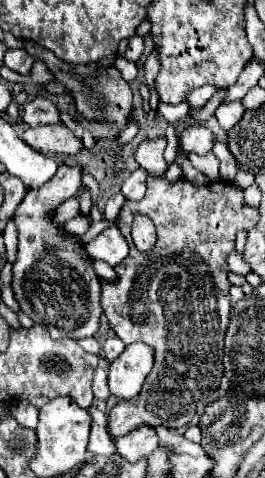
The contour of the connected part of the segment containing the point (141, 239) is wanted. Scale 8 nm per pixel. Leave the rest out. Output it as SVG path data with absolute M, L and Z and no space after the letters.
M136 216L132 224L132 240L140 252L148 252L156 242L156 228L148 216Z

